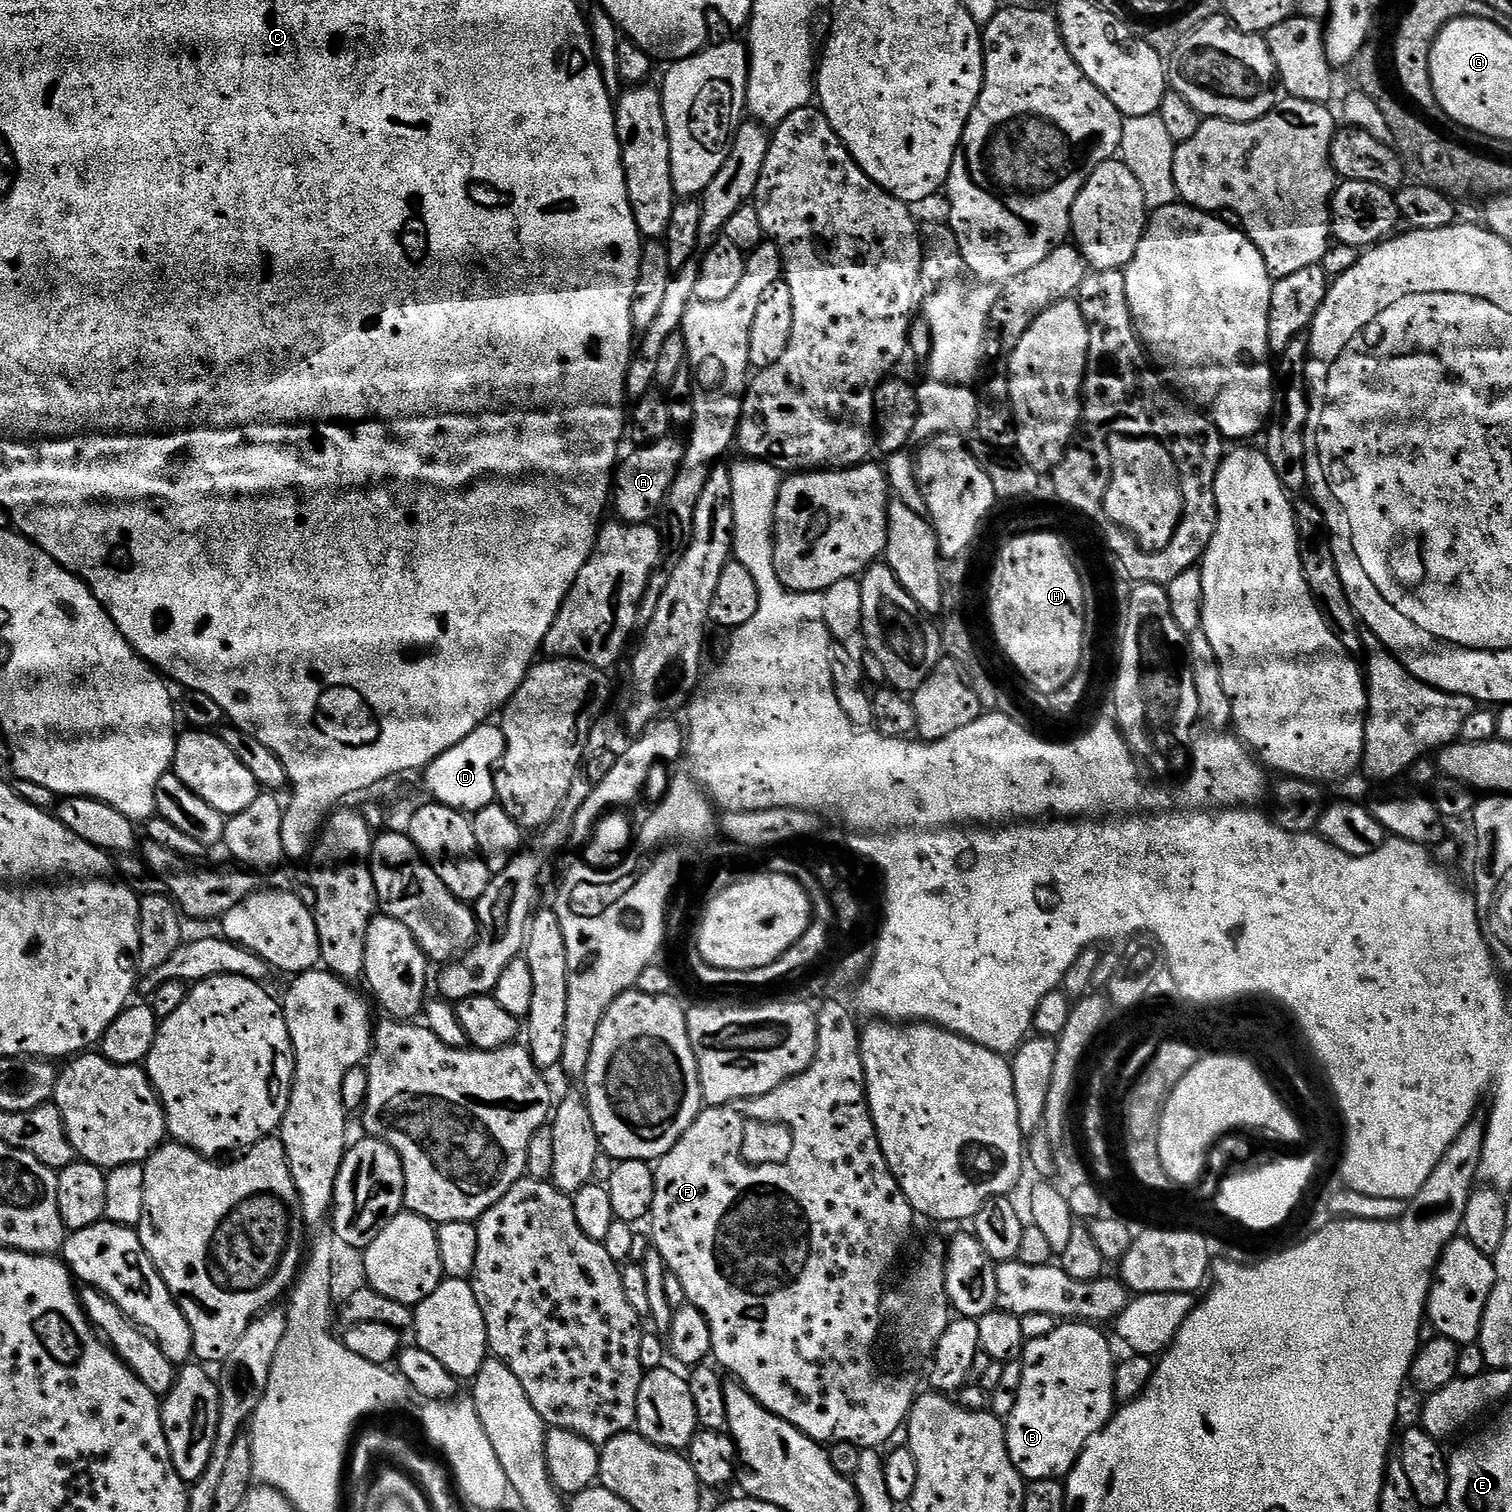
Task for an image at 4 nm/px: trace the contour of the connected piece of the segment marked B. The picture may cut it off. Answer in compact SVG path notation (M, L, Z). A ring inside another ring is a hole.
M1064 1322L1046 1338L1027 1341L1022 1357L1022 1382L1018 1386L1018 1398L1014 1410L1006 1418L1006 1446L1010 1450L1010 1462L1019 1470L1025 1481L1060 1480L1067 1477L1080 1451L1110 1422L1118 1405L1114 1394L1114 1374L1118 1363L1112 1357L1108 1340L1092 1322Z

